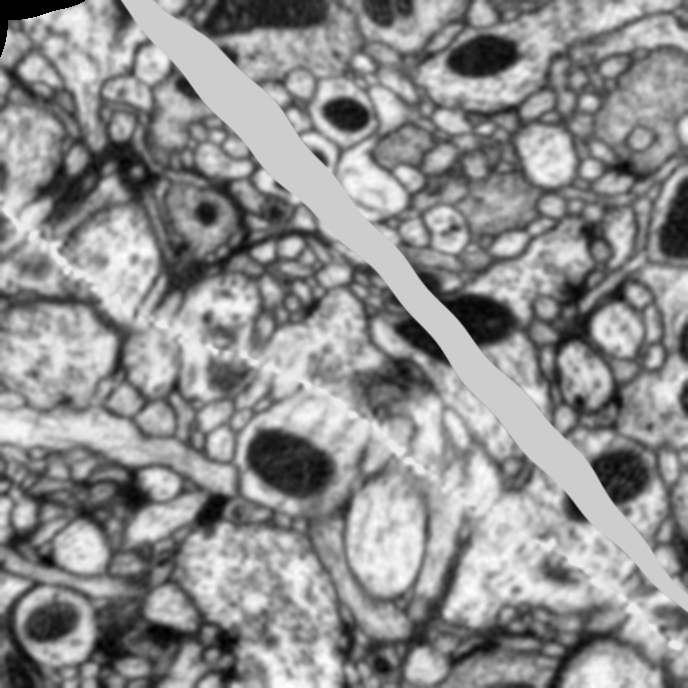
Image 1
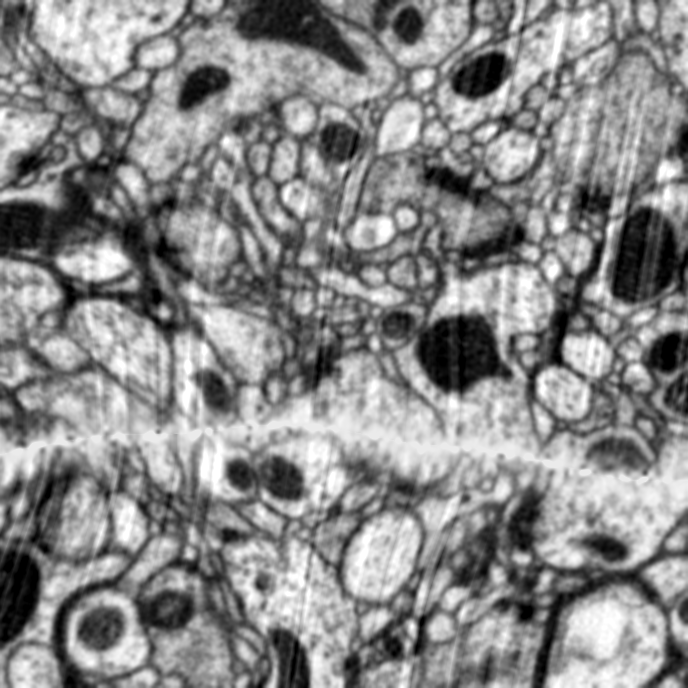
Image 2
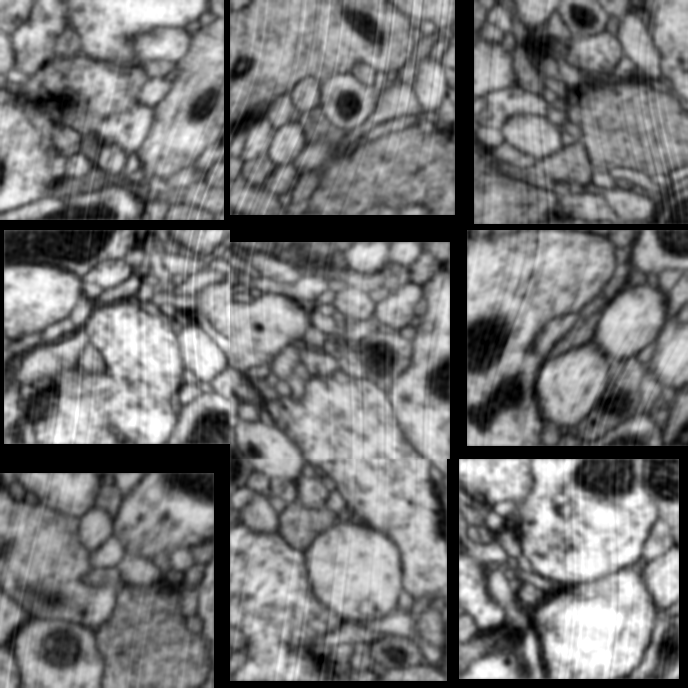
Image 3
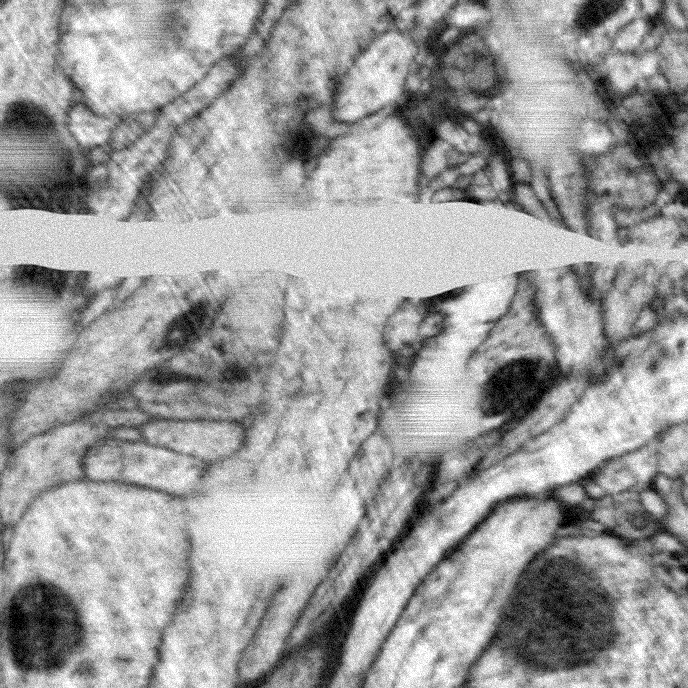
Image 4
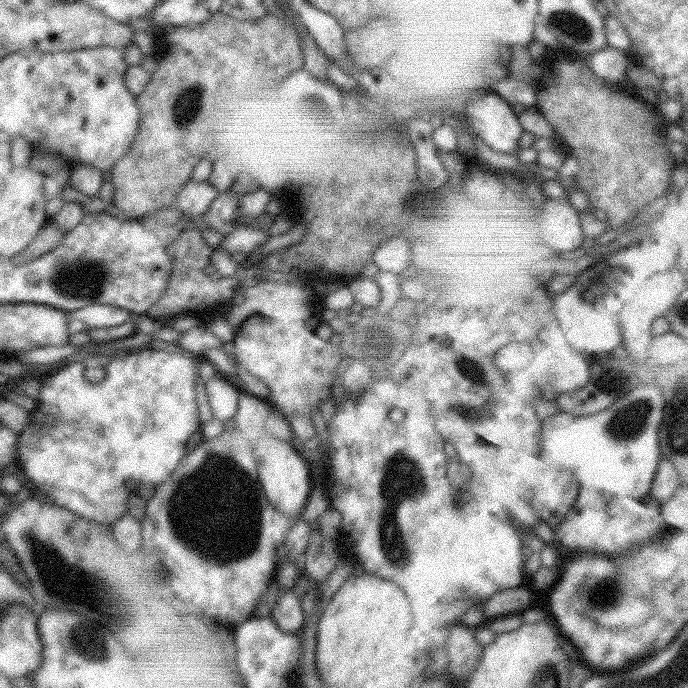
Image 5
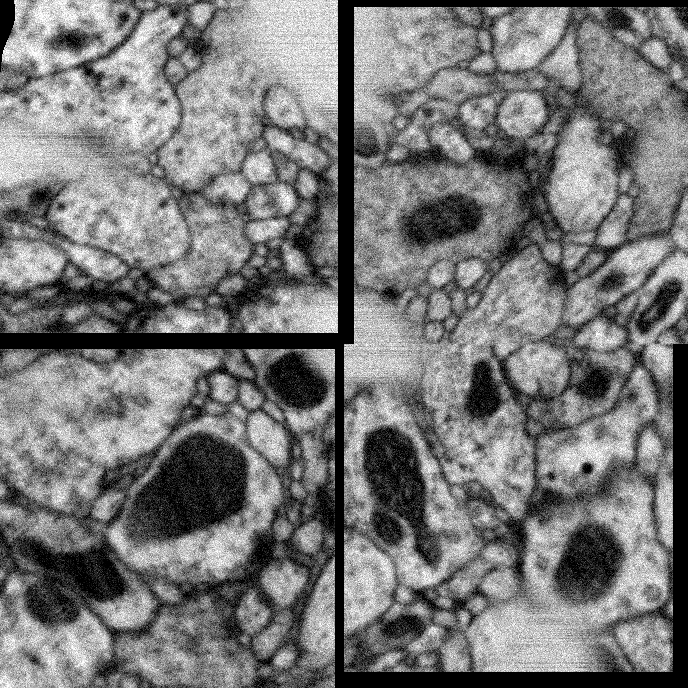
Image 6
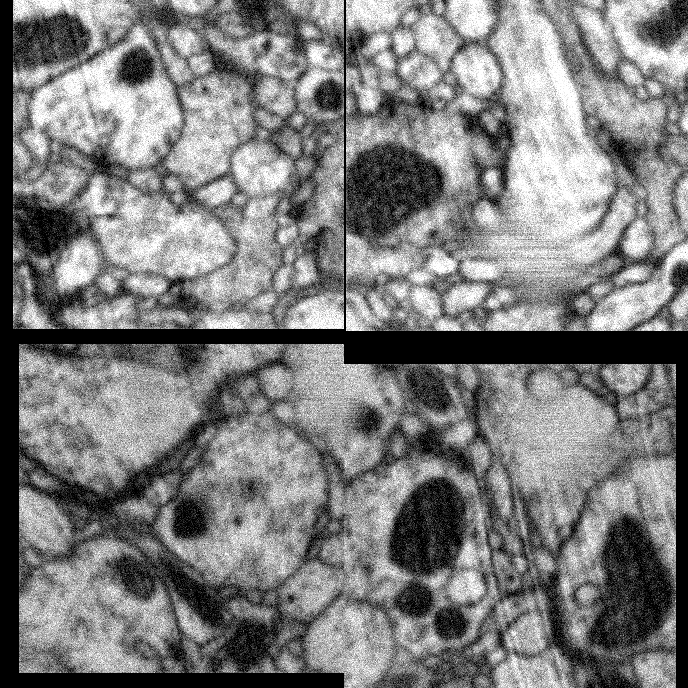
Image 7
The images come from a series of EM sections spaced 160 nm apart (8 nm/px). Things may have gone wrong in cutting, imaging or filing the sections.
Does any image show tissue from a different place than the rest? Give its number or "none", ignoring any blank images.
4

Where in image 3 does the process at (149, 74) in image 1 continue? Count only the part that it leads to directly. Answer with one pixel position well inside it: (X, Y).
(160, 44)

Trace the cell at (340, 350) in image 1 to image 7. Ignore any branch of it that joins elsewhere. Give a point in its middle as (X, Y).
(412, 527)

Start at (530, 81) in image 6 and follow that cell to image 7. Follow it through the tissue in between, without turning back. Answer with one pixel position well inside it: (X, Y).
(435, 39)

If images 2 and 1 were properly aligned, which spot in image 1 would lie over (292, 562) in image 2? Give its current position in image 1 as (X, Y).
(280, 552)

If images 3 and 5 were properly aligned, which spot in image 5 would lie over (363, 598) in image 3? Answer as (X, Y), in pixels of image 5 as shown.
(373, 638)

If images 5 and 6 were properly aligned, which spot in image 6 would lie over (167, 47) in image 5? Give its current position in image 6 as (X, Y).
(193, 42)

